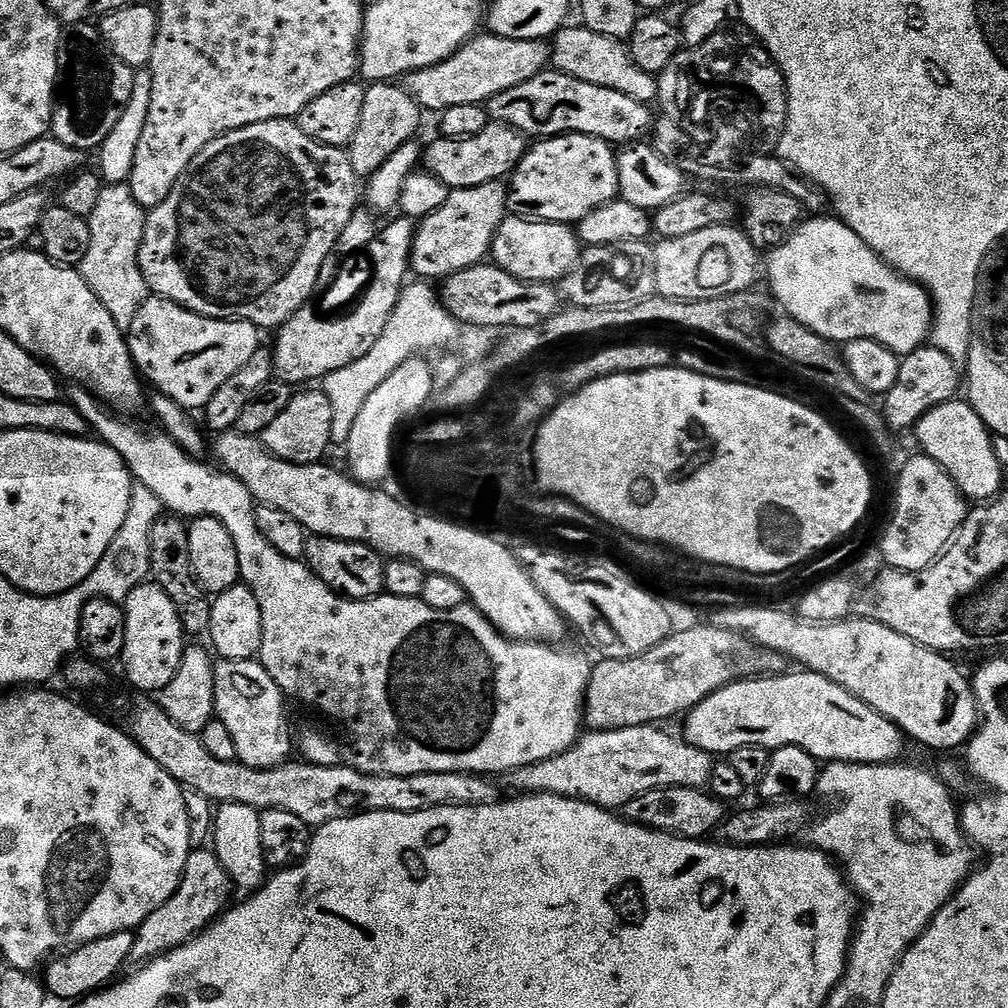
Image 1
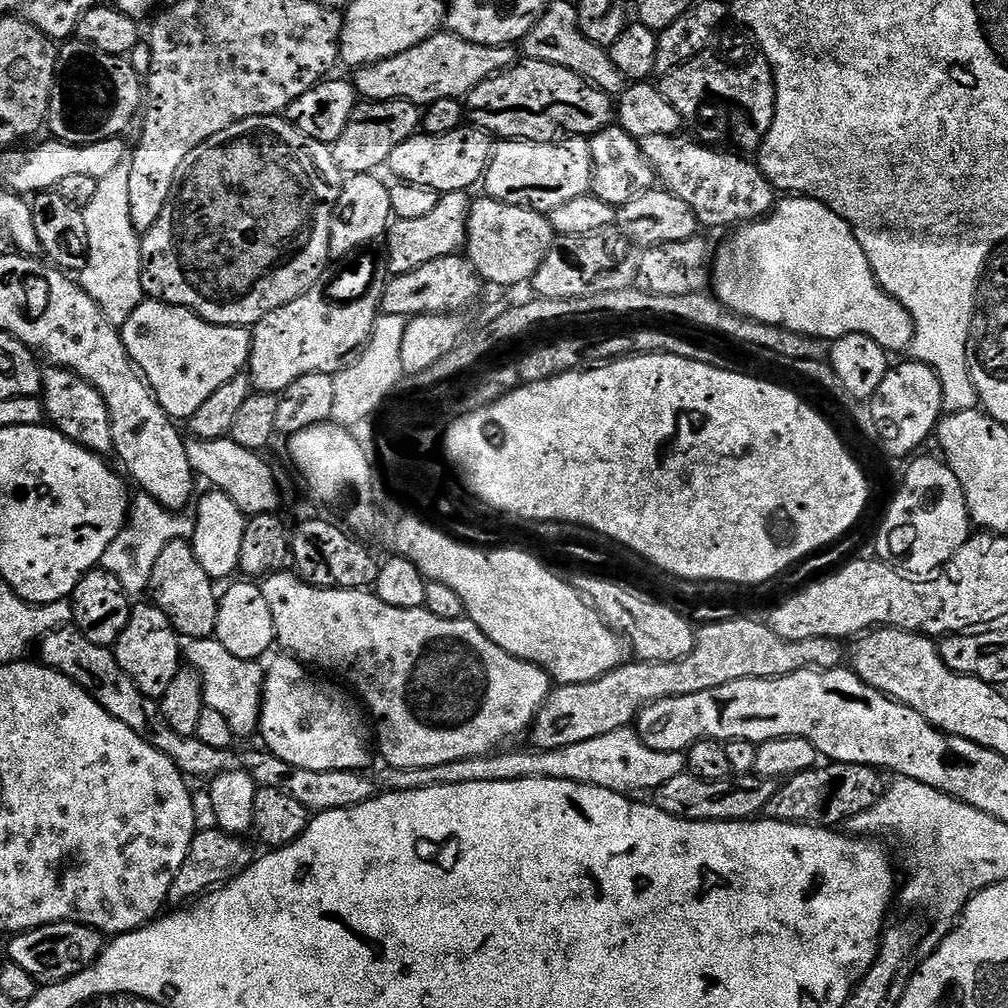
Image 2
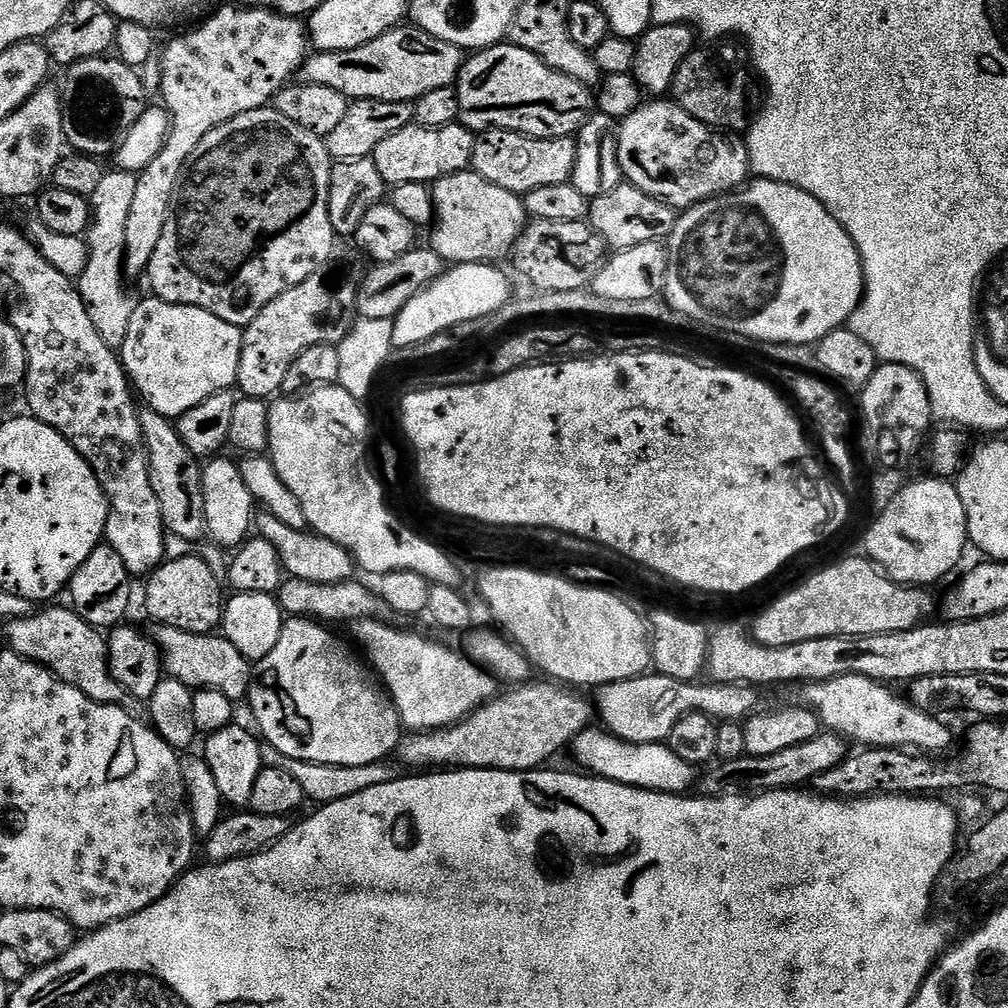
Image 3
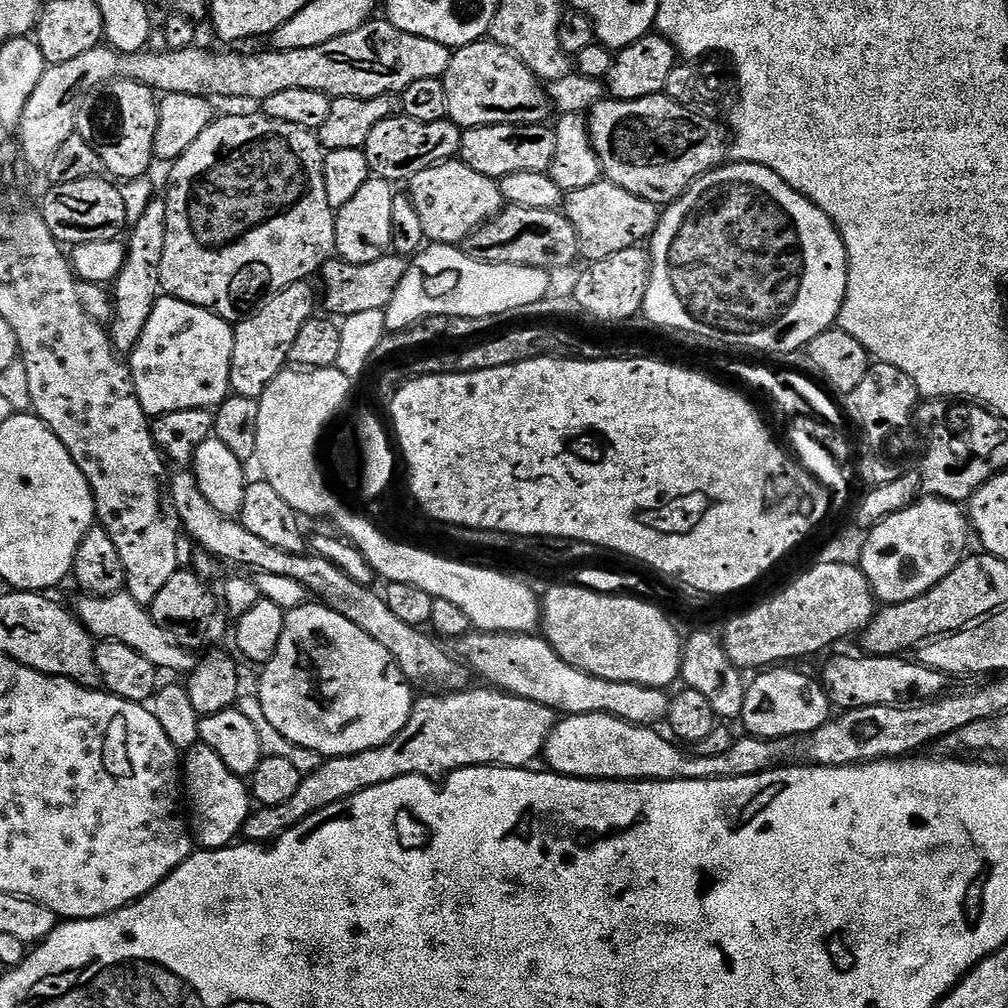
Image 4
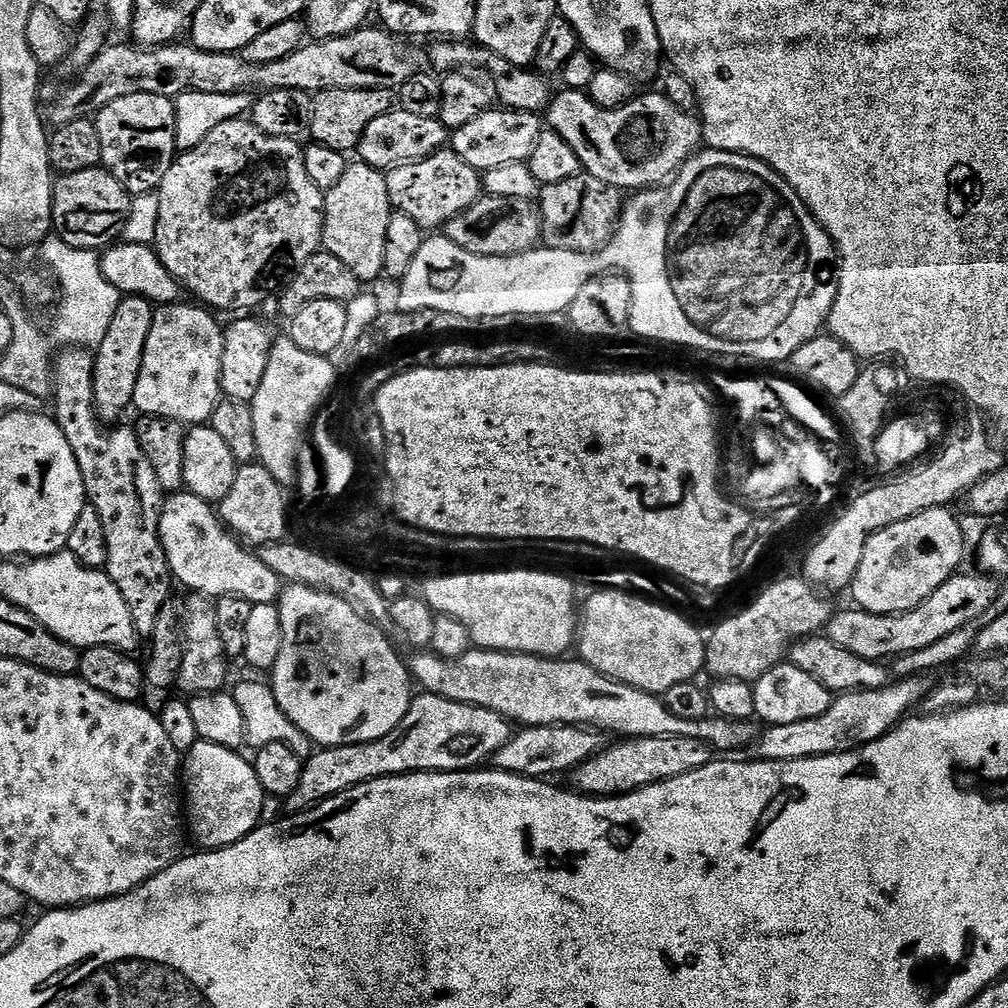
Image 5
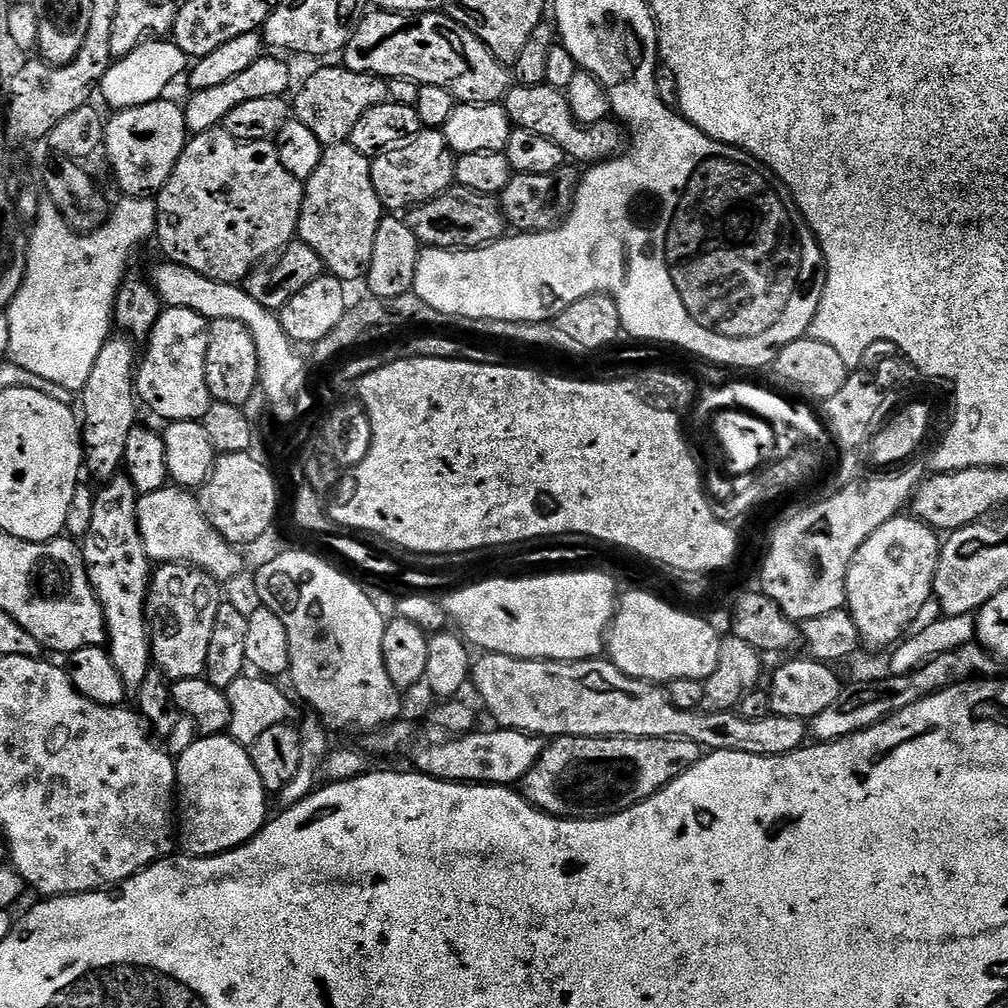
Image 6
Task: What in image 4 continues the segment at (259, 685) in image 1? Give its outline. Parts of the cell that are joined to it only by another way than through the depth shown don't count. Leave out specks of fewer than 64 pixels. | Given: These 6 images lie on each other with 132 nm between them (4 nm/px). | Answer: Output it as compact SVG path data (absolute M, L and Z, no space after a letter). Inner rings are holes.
M127 591L113 596L81 595L79 599L80 601L74 605L74 611L93 637L126 642L126 646L138 650L138 654L142 654L142 658L146 658L157 670L169 668L172 672L187 674L196 667L197 653L182 647L165 628L158 626L151 611L145 605L134 602L134 598L130 598Z

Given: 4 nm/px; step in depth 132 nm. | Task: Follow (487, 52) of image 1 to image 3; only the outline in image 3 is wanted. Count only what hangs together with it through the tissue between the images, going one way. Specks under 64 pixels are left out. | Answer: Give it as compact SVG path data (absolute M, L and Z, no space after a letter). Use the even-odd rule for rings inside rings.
M397 26L386 34L374 38L374 42L366 42L366 46L358 46L354 50L338 50L337 52L316 52L309 55L298 76L303 83L330 86L330 90L338 90L338 94L353 100L381 100L382 102L415 102L419 96L430 90L451 88L459 78L462 65L461 49L450 42L432 37L417 26Z

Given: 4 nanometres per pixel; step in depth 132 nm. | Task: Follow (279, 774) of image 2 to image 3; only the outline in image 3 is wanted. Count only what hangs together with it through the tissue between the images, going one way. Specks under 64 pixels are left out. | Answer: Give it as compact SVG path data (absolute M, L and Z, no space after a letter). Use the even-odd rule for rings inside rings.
M56 606L45 607L48 608L45 612L36 610L29 615L19 616L3 625L7 651L40 664L62 682L82 690L82 694L94 702L123 705L126 693L108 673L108 641L105 633L87 624L71 607L52 607Z

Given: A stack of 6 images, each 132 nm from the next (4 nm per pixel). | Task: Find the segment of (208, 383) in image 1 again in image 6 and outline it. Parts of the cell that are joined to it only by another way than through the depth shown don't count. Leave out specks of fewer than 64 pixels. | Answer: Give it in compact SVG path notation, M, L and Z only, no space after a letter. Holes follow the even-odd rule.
M165 307L160 313L151 336L147 337L148 353L143 353L136 373L136 394L141 405L144 404L164 422L174 420L203 421L208 407L213 404L212 395L206 386L206 354L208 353L208 329L210 321L201 312Z

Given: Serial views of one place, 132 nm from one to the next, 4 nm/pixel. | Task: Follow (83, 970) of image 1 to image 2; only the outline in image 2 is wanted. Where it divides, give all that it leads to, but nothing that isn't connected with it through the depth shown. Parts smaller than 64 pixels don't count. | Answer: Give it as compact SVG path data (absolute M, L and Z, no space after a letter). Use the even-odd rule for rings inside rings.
M68 920L54 922L46 926L38 926L25 932L18 932L11 939L12 941L8 944L7 959L11 963L22 966L22 970L26 970L26 974L30 974L41 985L57 984L82 970L86 970L100 957L100 953L103 952L106 943L105 933L85 924L72 924Z

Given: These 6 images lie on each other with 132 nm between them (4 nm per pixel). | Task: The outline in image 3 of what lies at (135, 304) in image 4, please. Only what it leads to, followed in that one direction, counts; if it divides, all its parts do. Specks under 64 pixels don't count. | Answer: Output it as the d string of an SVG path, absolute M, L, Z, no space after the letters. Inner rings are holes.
M217 7L203 22L197 23L193 32L181 31L159 53L160 56L160 96L162 107L168 114L170 127L168 137L164 139L164 148L137 175L137 186L130 212L126 221L125 252L123 273L125 277L143 277L150 266L150 258L154 258L154 249L162 239L162 230L166 230L166 222L172 209L172 195L176 192L176 183L184 169L184 164L198 150L198 142L210 134L218 126L246 114L250 110L271 105L276 95L299 73L305 60L310 55L308 26L303 19L295 16L283 16L281 12L271 12L269 8L237 8Z

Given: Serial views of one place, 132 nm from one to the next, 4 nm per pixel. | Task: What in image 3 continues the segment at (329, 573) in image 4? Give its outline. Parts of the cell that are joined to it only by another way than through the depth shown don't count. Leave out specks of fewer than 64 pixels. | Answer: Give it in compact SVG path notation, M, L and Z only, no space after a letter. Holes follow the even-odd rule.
M151 410L140 412L140 425L144 435L144 445L148 451L150 466L150 486L158 496L158 506L162 508L162 522L171 535L199 542L205 539L208 523L204 518L202 502L202 464L182 442L176 432L176 425L169 417L160 416Z

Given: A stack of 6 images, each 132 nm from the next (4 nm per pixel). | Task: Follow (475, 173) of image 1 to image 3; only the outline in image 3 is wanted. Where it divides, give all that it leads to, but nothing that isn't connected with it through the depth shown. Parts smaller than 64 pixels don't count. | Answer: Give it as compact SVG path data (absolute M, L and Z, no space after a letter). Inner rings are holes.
M459 122L442 126L442 130L426 130L410 123L384 141L372 152L371 160L378 166L385 185L395 186L406 182L433 185L443 176L467 172L472 167L472 155L477 133L466 129Z

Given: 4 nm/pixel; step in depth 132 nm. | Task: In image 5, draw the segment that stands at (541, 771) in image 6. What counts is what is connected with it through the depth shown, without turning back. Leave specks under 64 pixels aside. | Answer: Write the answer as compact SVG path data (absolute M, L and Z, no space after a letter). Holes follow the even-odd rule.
M642 736L616 742L613 748L605 747L595 752L589 760L582 762L571 773L575 791L586 796L624 796L636 792L647 784L660 784L682 774L690 774L702 766L711 764L714 749L698 738L685 736Z

